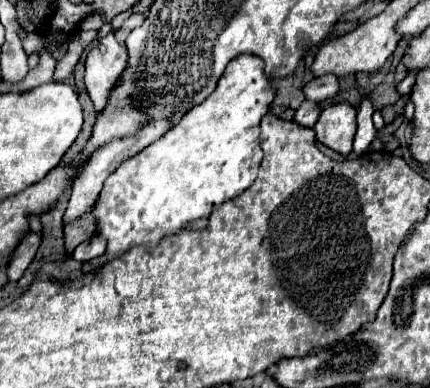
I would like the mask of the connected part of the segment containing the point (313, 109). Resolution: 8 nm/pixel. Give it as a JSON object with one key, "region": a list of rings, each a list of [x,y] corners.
{"region":[[[302,102],[302,106],[296,110],[294,120],[296,120],[298,124],[302,124],[302,126],[312,128],[314,122],[318,120],[318,114],[320,114],[318,104],[314,104],[314,102]]]}

